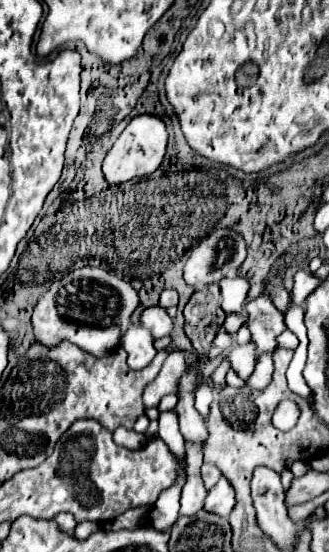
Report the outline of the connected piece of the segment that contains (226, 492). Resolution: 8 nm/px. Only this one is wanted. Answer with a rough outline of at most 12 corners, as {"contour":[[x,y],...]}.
{"contour":[[221,478],[205,498],[205,510],[223,518],[235,506],[231,484]]}

